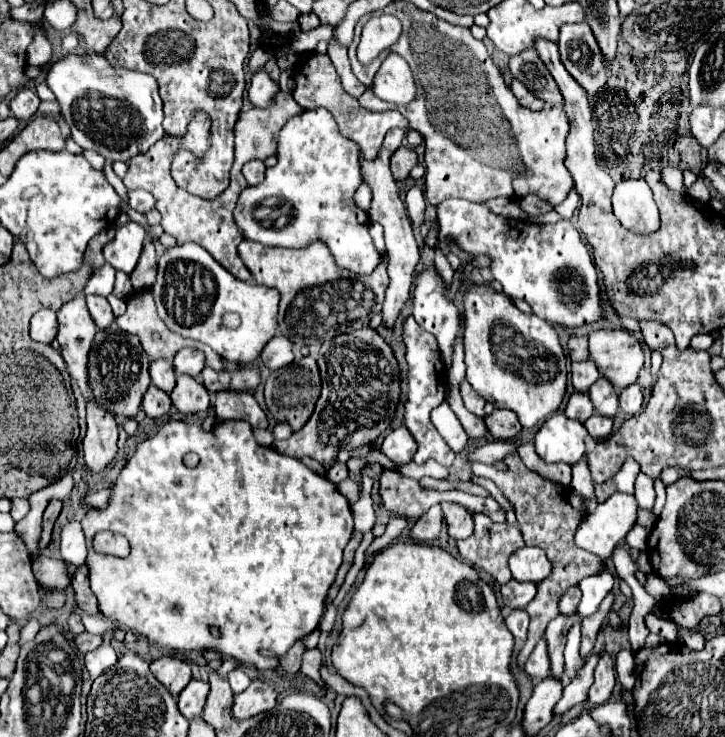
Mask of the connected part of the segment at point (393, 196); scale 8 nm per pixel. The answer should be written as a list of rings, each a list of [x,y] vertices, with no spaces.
[[[394,128],[387,132],[384,138],[384,146],[380,149],[378,157],[374,161],[366,161],[360,158],[360,169],[362,169],[362,179],[364,183],[370,187],[372,191],[372,205],[370,205],[370,219],[380,223],[384,227],[384,241],[386,241],[386,253],[388,253],[388,275],[390,275],[390,285],[386,289],[386,301],[384,301],[384,325],[392,327],[396,317],[400,315],[400,309],[404,307],[406,299],[410,297],[410,285],[414,283],[414,269],[420,261],[420,253],[418,253],[418,245],[416,239],[412,235],[412,227],[410,227],[410,219],[406,215],[406,207],[400,201],[398,195],[398,187],[396,181],[392,177],[390,170],[390,158],[394,151],[398,149],[403,138],[406,136],[407,128]]]

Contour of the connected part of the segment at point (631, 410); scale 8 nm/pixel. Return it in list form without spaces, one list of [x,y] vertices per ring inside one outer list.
[[[630,385],[626,389],[622,389],[620,393],[620,409],[628,415],[636,415],[640,413],[640,407],[642,407],[642,391],[640,391],[640,385]]]

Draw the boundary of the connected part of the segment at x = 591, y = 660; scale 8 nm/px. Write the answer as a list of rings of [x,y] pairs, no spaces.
[[[590,655],[584,663],[584,667],[576,673],[576,677],[564,687],[564,693],[562,693],[562,699],[558,701],[558,705],[554,707],[556,713],[564,713],[568,709],[572,709],[574,705],[586,701],[588,697],[588,689],[594,681],[594,667],[598,663],[598,655]]]

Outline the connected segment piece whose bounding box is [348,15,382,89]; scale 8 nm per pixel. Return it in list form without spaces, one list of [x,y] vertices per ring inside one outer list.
[[[364,15],[364,17],[356,23],[354,41],[352,41],[350,47],[348,47],[348,57],[350,57],[350,65],[352,65],[354,75],[370,89],[370,83],[372,83],[372,79],[374,79],[374,75],[376,75],[376,71],[378,71],[382,59],[376,59],[376,63],[370,63],[370,65],[362,65],[362,63],[358,63],[358,59],[356,59],[356,45],[358,45],[358,41],[360,41],[360,29],[362,29],[362,25],[364,25],[366,21],[368,21],[368,17]]]

